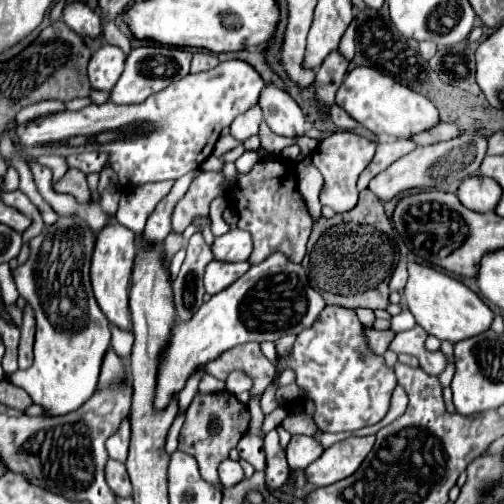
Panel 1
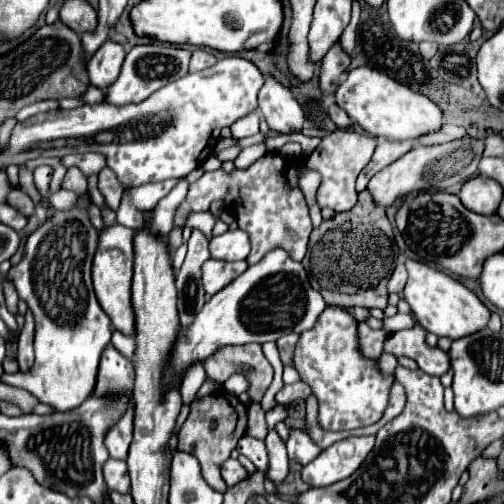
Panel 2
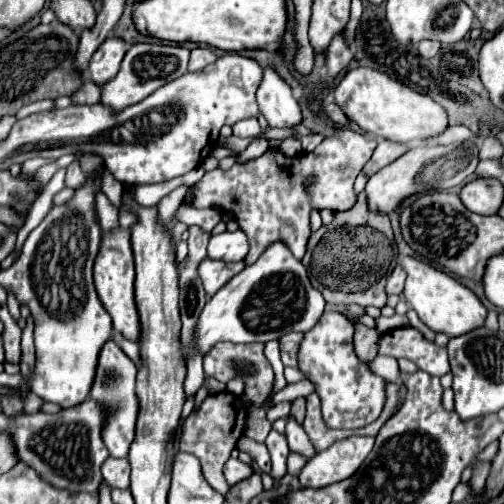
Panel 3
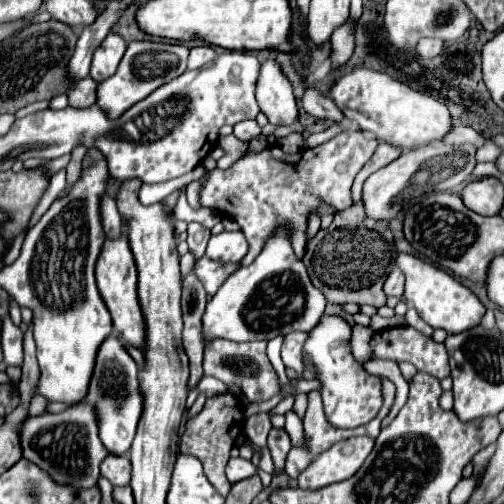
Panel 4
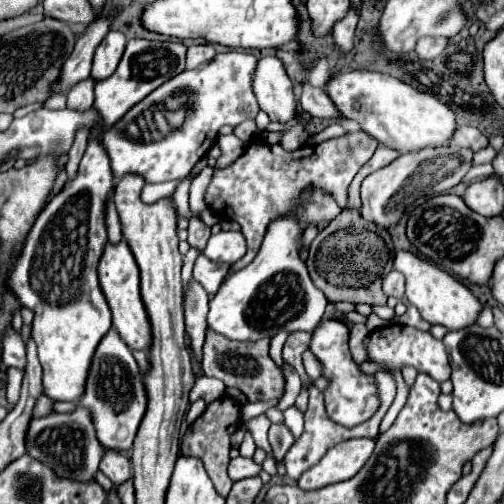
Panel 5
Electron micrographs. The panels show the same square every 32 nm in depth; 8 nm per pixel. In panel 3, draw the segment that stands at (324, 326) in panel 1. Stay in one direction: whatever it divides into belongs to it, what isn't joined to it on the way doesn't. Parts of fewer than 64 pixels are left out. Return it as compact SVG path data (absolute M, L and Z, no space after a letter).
M324 312L322 318L318 320L318 324L310 332L306 332L306 336L300 344L300 354L298 354L300 372L308 374L308 378L316 384L316 392L320 394L320 400L322 400L322 416L324 416L324 422L330 428L360 428L360 426L366 426L380 416L382 406L384 406L386 380L372 374L368 370L366 362L360 362L356 358L354 348L352 348L352 334L354 334L354 324L344 314Z

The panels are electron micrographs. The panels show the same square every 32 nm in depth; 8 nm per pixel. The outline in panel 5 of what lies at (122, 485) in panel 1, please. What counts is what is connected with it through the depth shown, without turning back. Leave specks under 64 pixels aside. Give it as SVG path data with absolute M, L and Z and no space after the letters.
M104 450L104 456L100 460L100 470L114 482L114 484L122 484L124 480L130 478L132 468L130 468L130 460L128 456L122 456L120 452L112 452Z

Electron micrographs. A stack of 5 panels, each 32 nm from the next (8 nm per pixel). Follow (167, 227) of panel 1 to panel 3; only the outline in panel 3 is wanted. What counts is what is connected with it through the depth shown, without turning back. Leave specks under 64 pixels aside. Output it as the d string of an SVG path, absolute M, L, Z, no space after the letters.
M180 186L180 188L176 188L172 194L168 194L160 204L158 204L158 212L160 212L160 222L164 222L164 224L172 224L172 220L174 220L174 212L176 212L176 208L178 208L178 204L182 202L182 198L186 196L186 186Z

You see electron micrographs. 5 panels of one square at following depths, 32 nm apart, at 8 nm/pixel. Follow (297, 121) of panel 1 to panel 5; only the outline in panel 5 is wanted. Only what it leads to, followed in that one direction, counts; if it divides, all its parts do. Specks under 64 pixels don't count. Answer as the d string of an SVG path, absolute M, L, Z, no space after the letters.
M264 56L258 60L252 76L252 90L258 106L272 118L272 122L288 122L296 114L292 82L286 76L280 58Z

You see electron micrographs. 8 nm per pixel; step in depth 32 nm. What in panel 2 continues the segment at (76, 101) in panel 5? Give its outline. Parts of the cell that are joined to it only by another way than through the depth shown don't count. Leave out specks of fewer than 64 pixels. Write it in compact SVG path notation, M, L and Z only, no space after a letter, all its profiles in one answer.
M92 84L86 88L84 96L80 96L80 100L82 100L84 104L98 104L98 102L102 102L102 98L104 98L104 90L92 88Z

